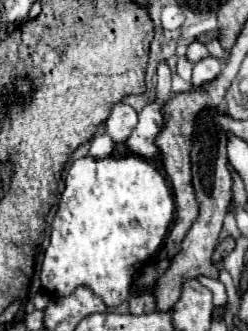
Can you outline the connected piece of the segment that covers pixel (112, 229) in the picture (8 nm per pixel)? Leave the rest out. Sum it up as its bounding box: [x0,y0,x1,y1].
[43,156,173,306]

